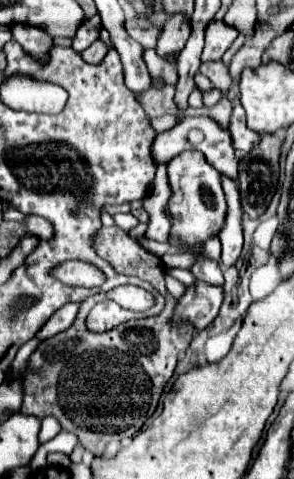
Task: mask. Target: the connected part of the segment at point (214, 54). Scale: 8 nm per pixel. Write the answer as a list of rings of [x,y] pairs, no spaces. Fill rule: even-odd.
[[[209,21],[205,27],[205,49],[203,49],[203,61],[217,61],[223,57],[223,53],[229,49],[229,45],[235,41],[239,31],[225,21]]]

